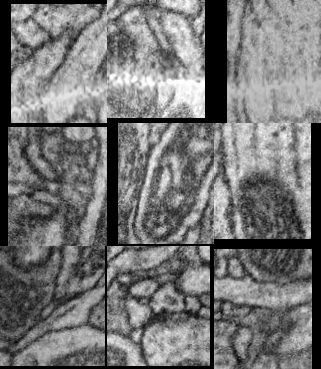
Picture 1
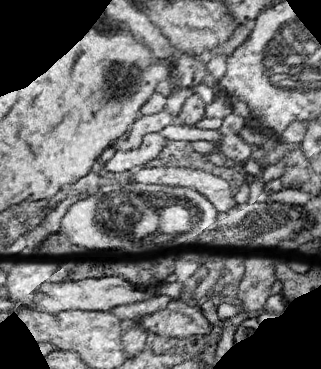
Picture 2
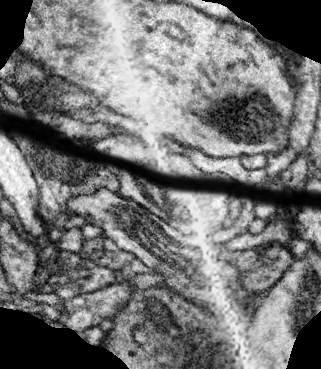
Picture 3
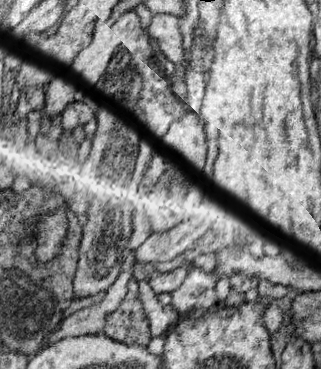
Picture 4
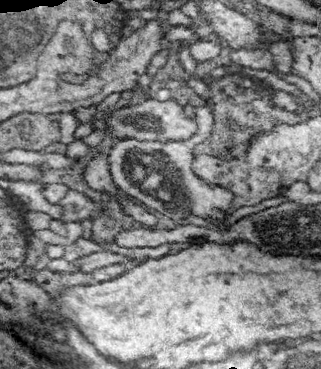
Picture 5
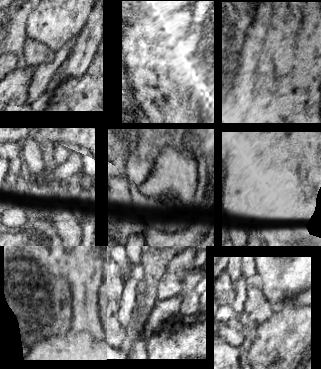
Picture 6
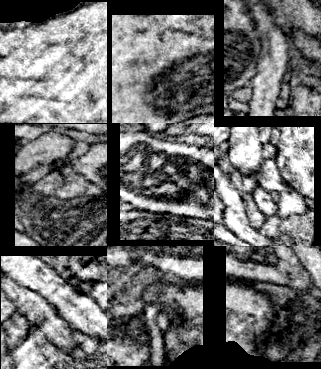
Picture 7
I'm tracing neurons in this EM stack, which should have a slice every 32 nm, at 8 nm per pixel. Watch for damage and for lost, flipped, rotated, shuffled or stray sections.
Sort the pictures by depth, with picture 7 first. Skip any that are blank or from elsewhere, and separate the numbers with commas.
7, 1, 4, 3, 2, 6, 5

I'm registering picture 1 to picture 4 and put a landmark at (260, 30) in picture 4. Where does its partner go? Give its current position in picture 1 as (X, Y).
(286, 24)

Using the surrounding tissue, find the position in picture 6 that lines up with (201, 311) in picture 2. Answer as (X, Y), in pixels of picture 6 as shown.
(13, 140)

